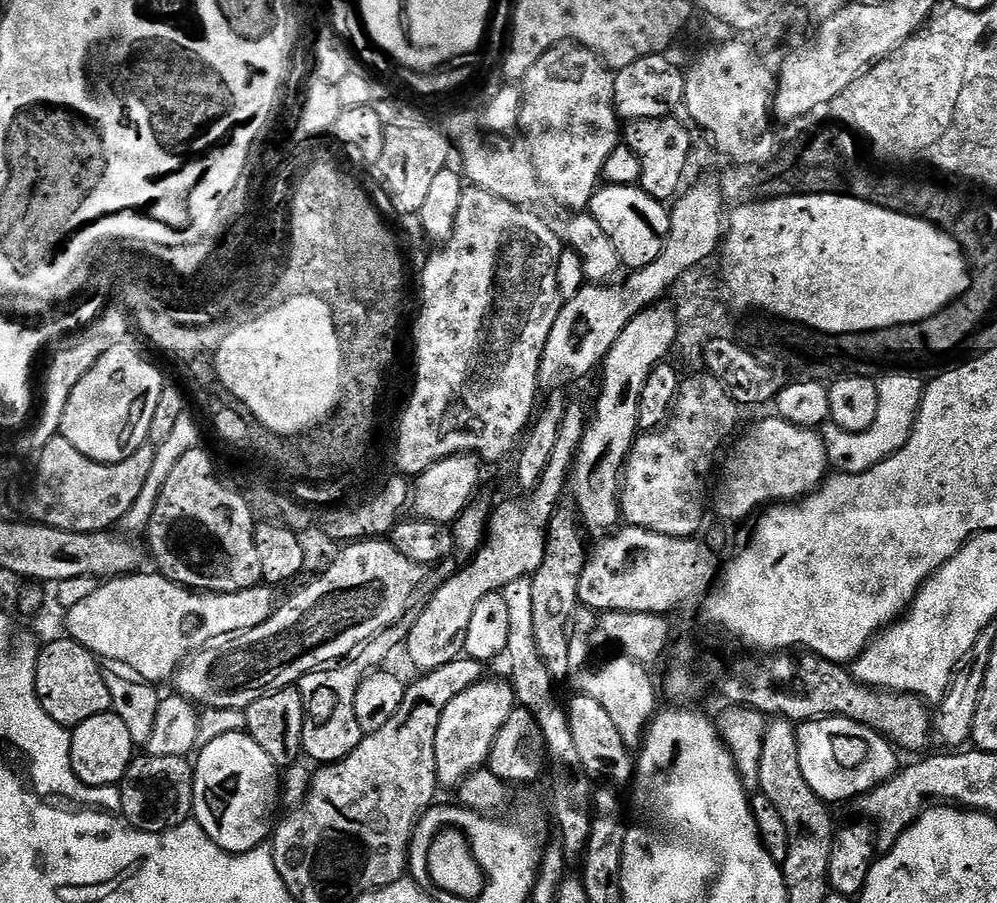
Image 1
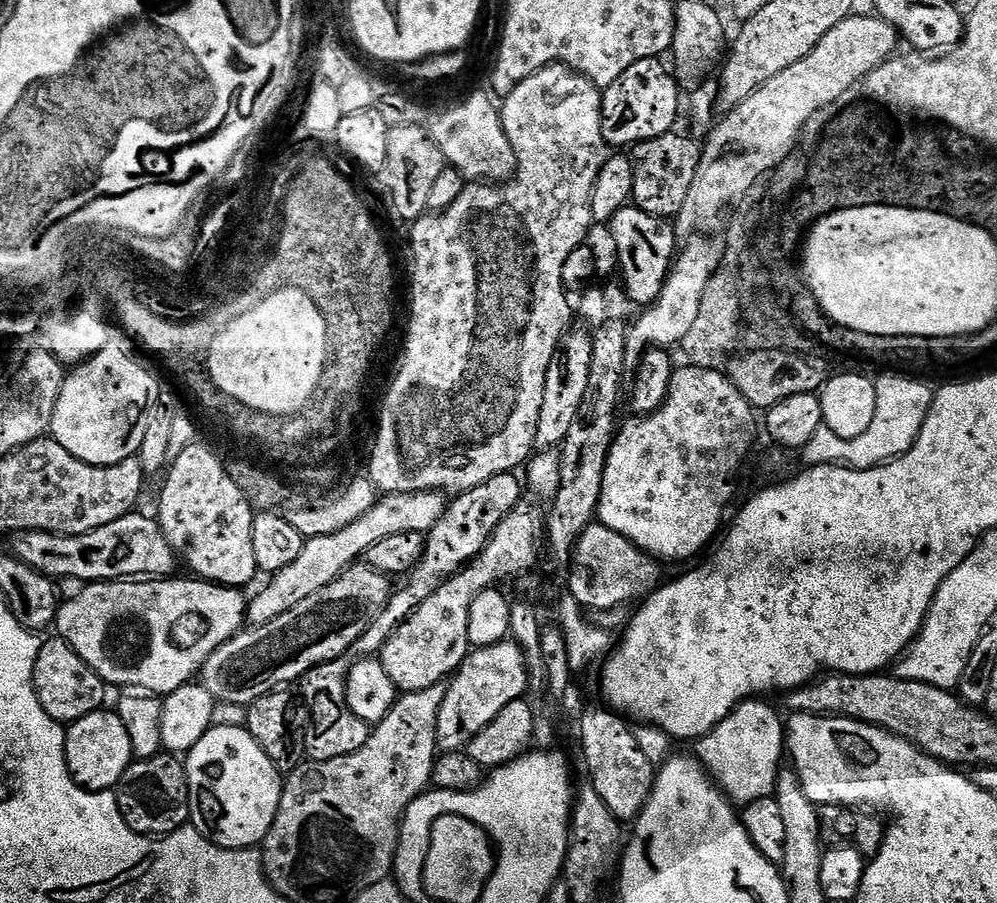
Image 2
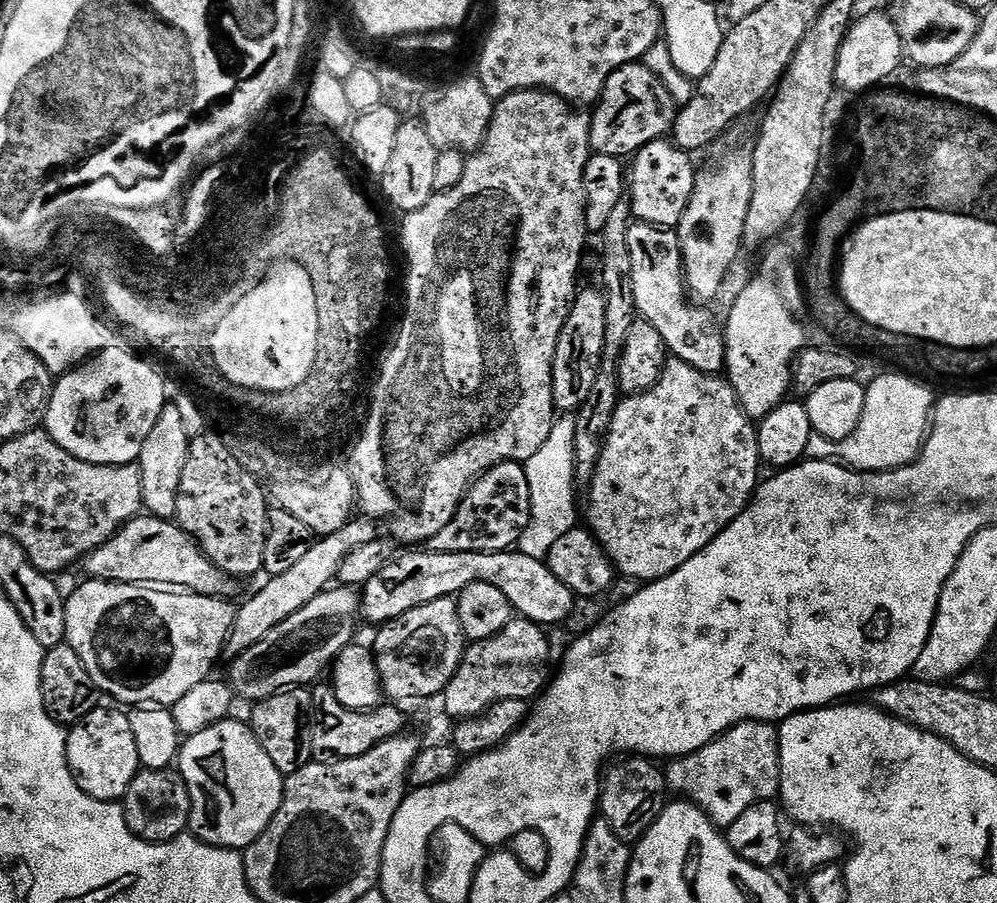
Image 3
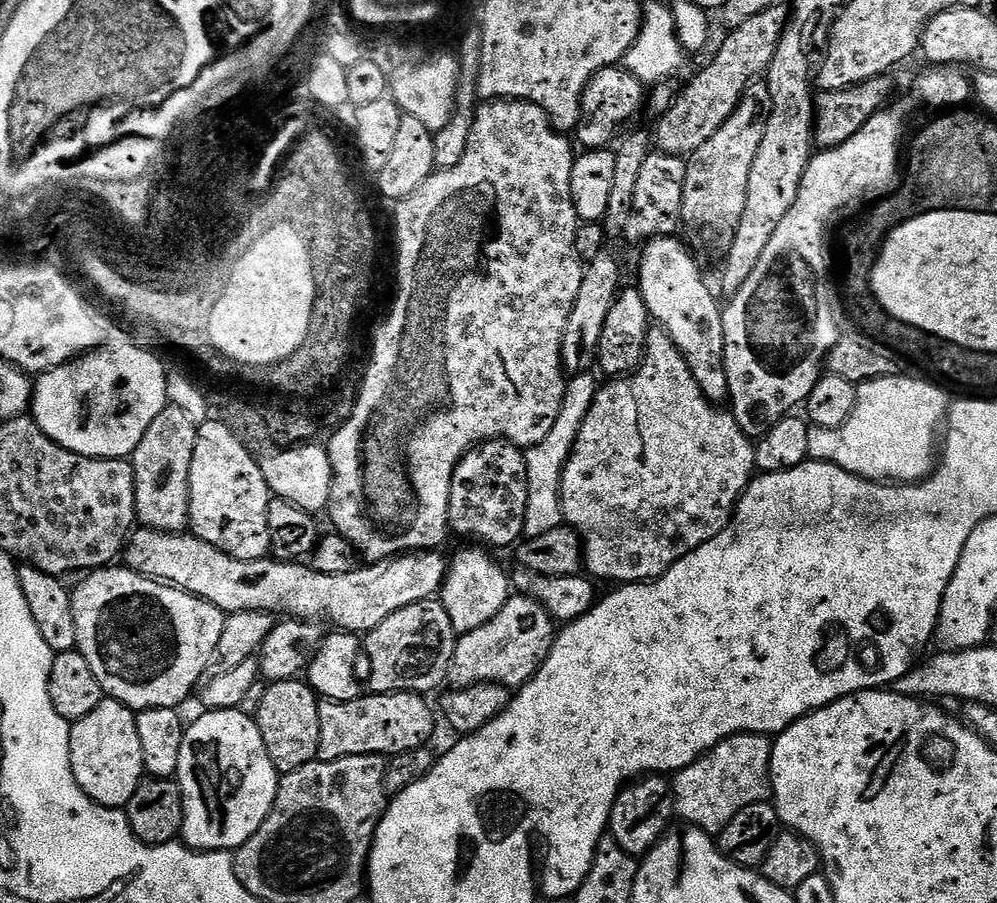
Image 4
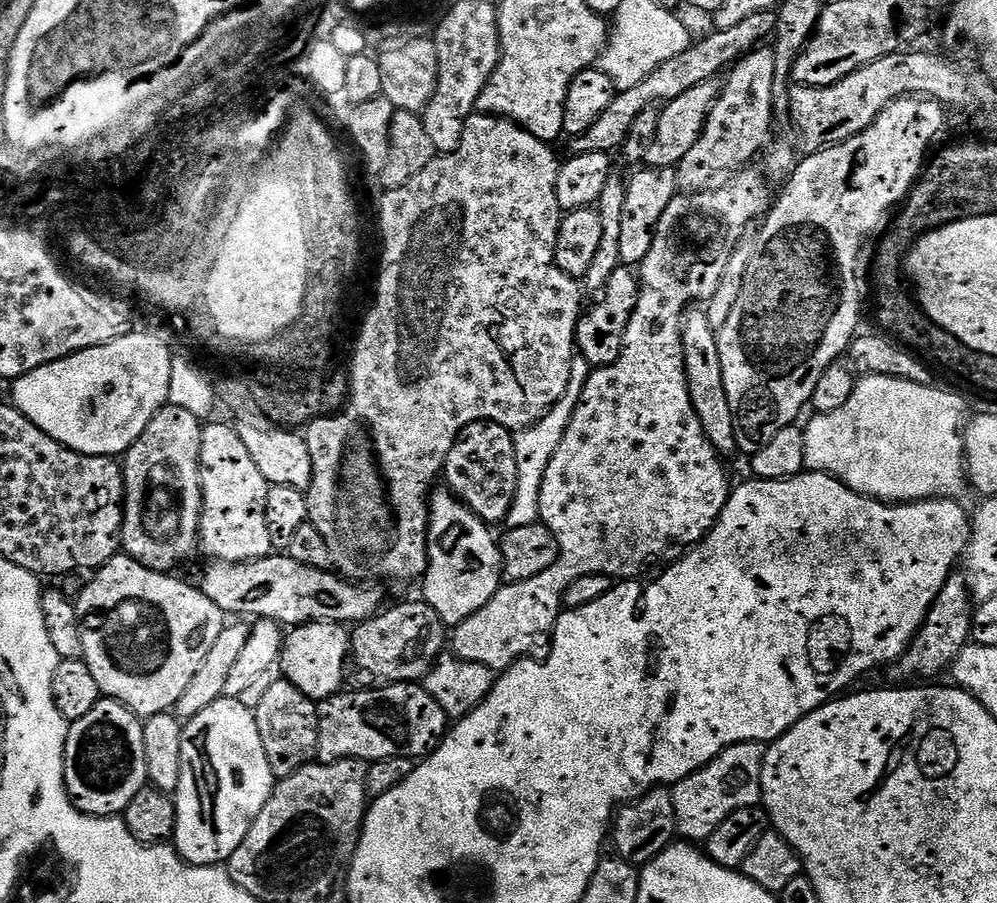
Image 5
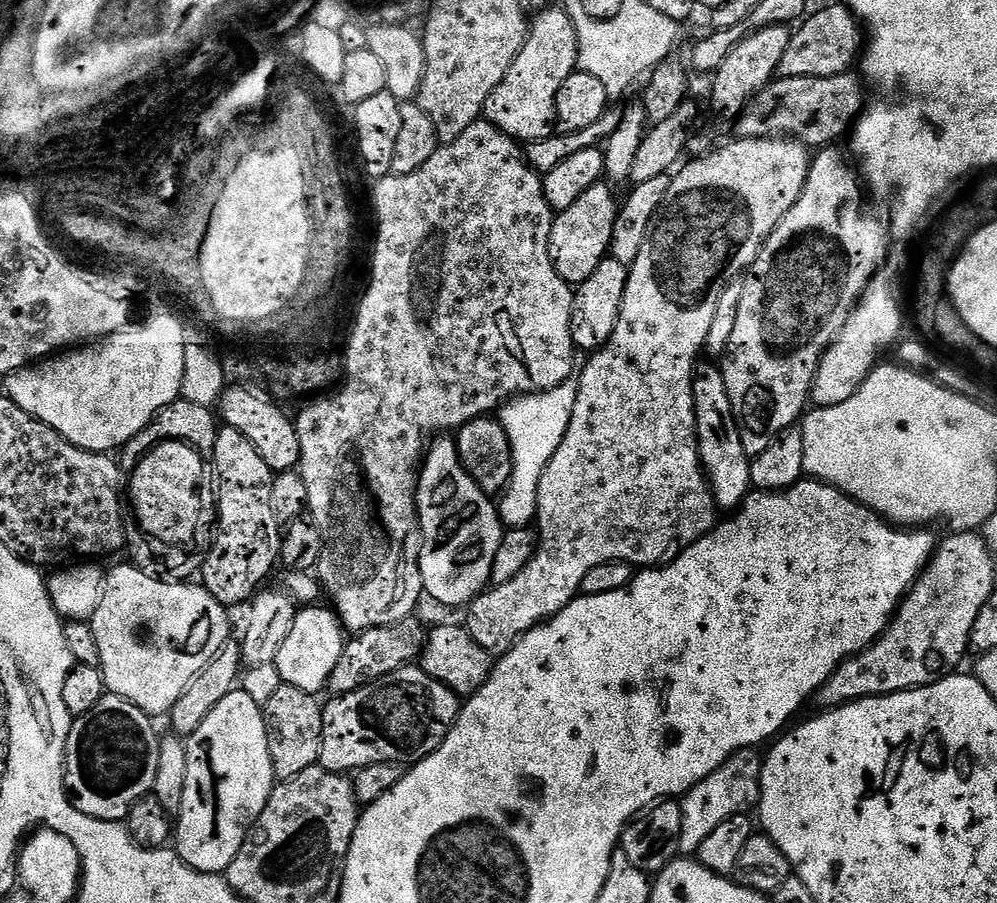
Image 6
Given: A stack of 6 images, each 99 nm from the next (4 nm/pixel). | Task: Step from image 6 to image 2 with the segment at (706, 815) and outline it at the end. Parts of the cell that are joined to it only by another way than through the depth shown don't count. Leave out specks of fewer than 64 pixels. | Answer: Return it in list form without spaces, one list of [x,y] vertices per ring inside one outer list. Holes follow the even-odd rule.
[[[753,698],[740,703],[715,730],[695,743],[695,755],[713,781],[737,807],[775,793],[781,758],[786,750],[786,726],[767,701]]]

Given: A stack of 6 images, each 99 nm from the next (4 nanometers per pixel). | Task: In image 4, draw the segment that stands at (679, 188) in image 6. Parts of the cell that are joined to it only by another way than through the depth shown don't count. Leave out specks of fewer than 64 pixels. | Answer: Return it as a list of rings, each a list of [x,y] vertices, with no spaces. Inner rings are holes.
[[[659,326],[648,329],[644,359],[640,361],[639,368],[629,372],[627,376],[609,379],[607,383],[605,388],[604,385],[597,387],[596,396],[592,399],[590,410],[578,430],[578,438],[562,470],[560,515],[563,523],[573,528],[580,536],[580,543],[584,545],[583,567],[589,577],[597,581],[620,580],[616,582],[621,585],[656,580],[663,572],[670,570],[670,566],[678,563],[683,556],[690,554],[698,546],[710,542],[710,538],[717,536],[730,523],[732,513],[736,511],[736,504],[740,501],[740,495],[752,483],[754,473],[757,471],[756,445],[740,429],[731,411],[711,404],[702,394],[702,390],[698,390],[698,382],[694,382],[694,374],[690,374],[684,355],[676,348],[676,343],[668,337],[667,332]],[[509,595],[506,606],[502,606],[490,622],[457,639],[454,658],[450,658],[447,683],[452,688],[500,684],[509,690],[518,690],[544,665],[553,639],[554,621],[550,613],[533,596]]]

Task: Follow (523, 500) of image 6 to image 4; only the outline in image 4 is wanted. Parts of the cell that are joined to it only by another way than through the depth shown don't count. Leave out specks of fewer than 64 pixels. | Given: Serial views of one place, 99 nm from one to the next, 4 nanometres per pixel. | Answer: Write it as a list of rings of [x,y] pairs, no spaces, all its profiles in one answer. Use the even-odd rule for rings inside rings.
[[[591,371],[578,372],[567,381],[564,405],[554,422],[554,430],[550,430],[550,434],[546,434],[546,438],[542,438],[542,442],[527,449],[525,462],[526,474],[529,475],[529,500],[526,506],[523,530],[525,537],[537,536],[544,534],[546,530],[561,527],[560,483],[562,482],[562,470],[566,466],[568,455],[571,454],[574,442],[578,438],[578,430],[590,410],[592,399],[596,396],[598,381],[592,375]]]

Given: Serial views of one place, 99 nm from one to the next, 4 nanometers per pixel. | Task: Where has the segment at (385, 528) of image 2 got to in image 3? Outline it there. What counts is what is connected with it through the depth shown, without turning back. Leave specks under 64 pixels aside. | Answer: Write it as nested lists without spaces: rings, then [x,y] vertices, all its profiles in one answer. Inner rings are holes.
[[[353,518],[346,526],[342,526],[342,530],[319,537],[310,546],[310,550],[306,550],[304,557],[295,566],[290,566],[290,570],[286,570],[286,574],[265,579],[265,584],[244,605],[236,608],[236,617],[228,632],[228,643],[224,646],[223,655],[228,658],[241,656],[250,650],[250,646],[262,642],[262,638],[266,638],[274,626],[286,622],[290,614],[298,614],[302,606],[318,598],[318,594],[339,577],[344,559],[358,550],[358,546],[366,546],[366,542],[377,539],[376,528],[377,525],[367,518]]]

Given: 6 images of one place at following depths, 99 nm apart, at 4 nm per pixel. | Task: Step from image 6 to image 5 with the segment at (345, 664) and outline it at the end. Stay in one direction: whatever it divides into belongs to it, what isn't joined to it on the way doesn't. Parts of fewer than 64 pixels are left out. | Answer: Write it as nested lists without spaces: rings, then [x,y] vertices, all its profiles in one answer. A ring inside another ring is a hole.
[[[419,599],[412,600],[409,604],[396,604],[385,607],[383,610],[371,616],[369,620],[363,620],[355,625],[350,636],[350,652],[354,657],[354,664],[364,672],[369,672],[374,679],[380,680],[381,685],[411,684],[423,681],[424,676],[436,665],[446,648],[446,625],[444,619],[428,604]]]

